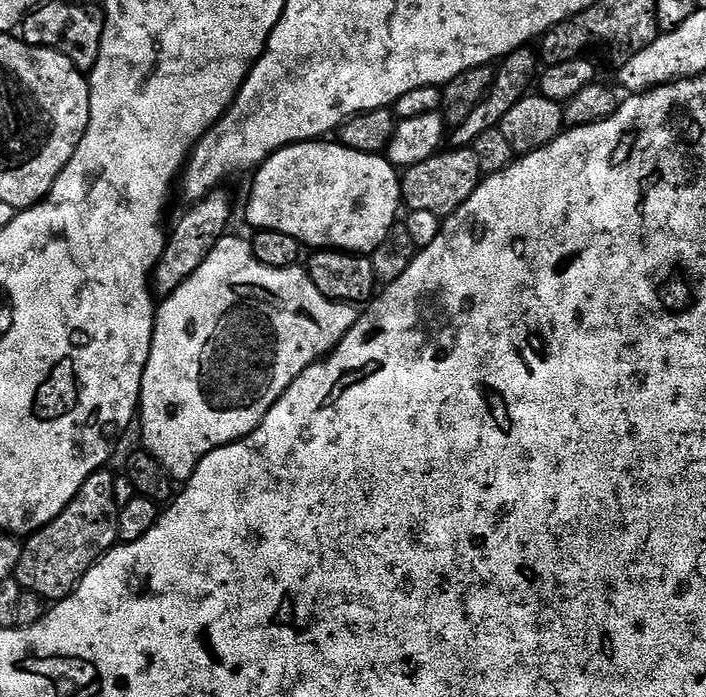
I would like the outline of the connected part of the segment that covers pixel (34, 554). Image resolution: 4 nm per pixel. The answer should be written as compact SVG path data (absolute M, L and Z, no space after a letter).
M108 470L90 474L66 510L23 541L22 558L15 575L21 588L38 594L45 602L65 600L79 586L84 575L117 547L120 503L114 498L115 481L116 476Z

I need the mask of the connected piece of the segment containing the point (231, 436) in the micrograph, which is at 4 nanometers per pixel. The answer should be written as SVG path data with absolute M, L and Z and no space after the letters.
M235 234L223 236L218 242L218 246L214 246L214 250L210 250L206 262L202 262L202 266L198 266L198 270L194 270L194 274L174 294L163 297L156 309L154 338L150 346L150 358L146 362L146 370L142 374L142 390L140 391L140 407L138 409L138 428L140 424L140 432L144 435L143 451L149 452L171 474L173 481L189 480L194 474L198 462L202 462L202 458L206 458L206 454L227 444L232 444L236 440L243 440L254 431L266 418L266 414L274 406L274 402L278 402L278 398L282 398L282 394L286 394L289 386L312 364L327 356L329 352L334 351L340 345L342 338L356 325L357 315L357 305L339 304L326 298L322 294L322 290L318 290L318 286L314 286L314 282L303 267L271 268L262 266L262 262L258 262L258 258L254 258L254 250L247 239L239 240Z

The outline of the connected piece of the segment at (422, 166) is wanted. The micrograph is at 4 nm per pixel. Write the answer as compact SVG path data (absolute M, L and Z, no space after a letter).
M471 148L441 150L426 158L426 162L418 162L418 166L403 173L400 182L403 207L408 212L429 211L438 217L447 218L458 210L458 206L462 206L462 202L466 202L466 198L470 198L470 194L474 194L481 179L478 158Z

